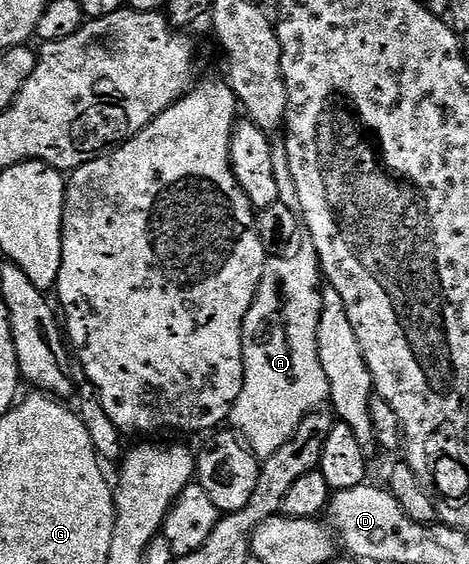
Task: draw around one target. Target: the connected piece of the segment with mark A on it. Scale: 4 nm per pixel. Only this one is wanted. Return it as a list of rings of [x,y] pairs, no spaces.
[[[310,245],[304,247],[304,251],[296,250],[294,253],[288,253],[282,257],[268,258],[267,268],[259,282],[255,300],[243,322],[243,388],[241,389],[241,397],[237,397],[231,410],[229,423],[241,436],[243,442],[250,447],[251,452],[260,460],[268,459],[273,453],[277,453],[277,449],[281,449],[281,445],[285,445],[285,441],[289,441],[289,437],[293,437],[297,425],[301,425],[304,417],[311,411],[320,410],[329,399],[329,381],[325,377],[325,369],[321,369],[321,357],[317,349],[317,325],[321,321],[321,309],[323,308],[319,254]]]

